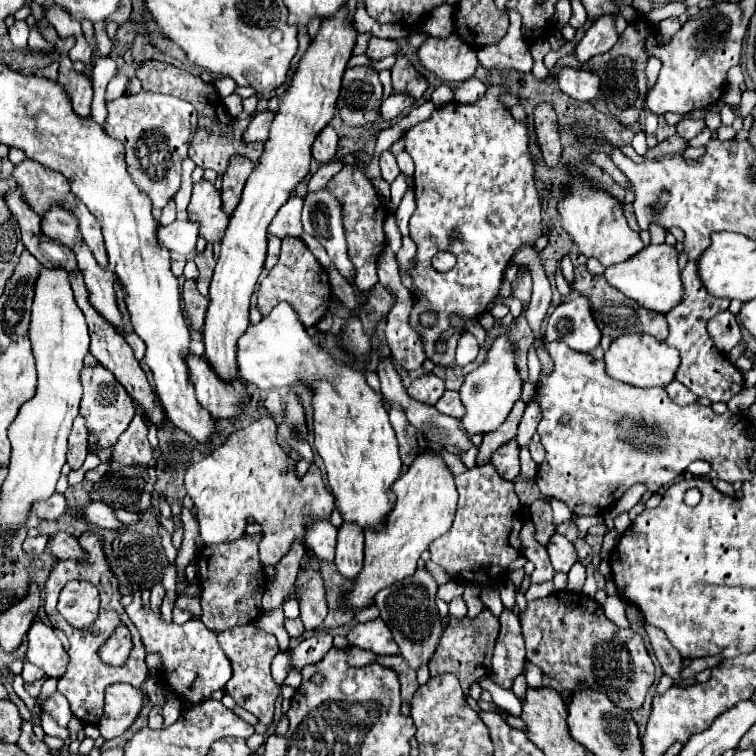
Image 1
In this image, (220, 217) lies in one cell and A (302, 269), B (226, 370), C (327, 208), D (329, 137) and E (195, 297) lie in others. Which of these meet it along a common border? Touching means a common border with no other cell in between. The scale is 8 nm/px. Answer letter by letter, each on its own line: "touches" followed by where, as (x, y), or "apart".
A: apart
B: touches (223, 228)
C: apart
D: apart
E: apart

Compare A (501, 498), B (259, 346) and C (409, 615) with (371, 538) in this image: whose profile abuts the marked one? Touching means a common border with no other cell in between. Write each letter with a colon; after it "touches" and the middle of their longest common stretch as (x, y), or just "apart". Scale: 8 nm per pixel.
A: touches (453, 516)
B: touches (390, 511)
C: touches (393, 584)

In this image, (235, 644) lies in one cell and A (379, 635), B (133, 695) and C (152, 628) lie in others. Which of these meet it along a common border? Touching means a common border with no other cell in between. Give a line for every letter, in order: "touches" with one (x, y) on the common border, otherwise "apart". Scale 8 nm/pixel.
A: apart
B: apart
C: touches (227, 659)

